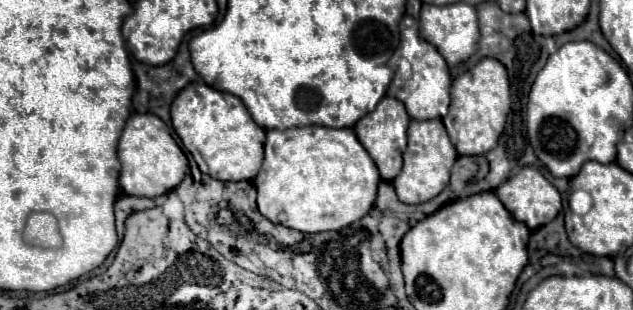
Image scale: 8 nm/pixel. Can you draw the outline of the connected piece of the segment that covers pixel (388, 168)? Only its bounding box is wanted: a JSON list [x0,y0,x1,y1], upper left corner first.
[354,95,410,181]

